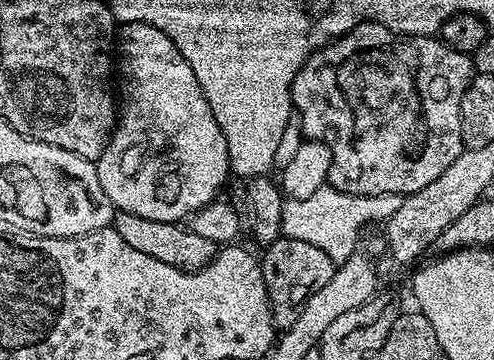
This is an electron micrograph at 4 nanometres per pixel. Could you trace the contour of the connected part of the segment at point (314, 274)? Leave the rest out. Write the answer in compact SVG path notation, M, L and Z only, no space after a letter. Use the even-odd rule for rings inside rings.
M284 235L264 246L259 260L269 296L269 309L273 313L273 324L278 330L288 331L292 329L295 319L299 319L301 309L311 295L331 279L335 262L327 255L327 251L319 251L319 247L311 243L303 243L303 239L291 239Z

